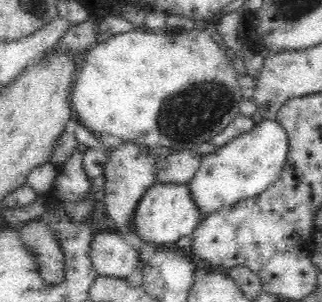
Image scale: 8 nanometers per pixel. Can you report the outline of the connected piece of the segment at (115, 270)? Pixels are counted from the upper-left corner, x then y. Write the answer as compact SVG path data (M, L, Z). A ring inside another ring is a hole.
M98 232L92 237L89 256L99 276L126 280L144 267L140 249L128 245L116 232Z

